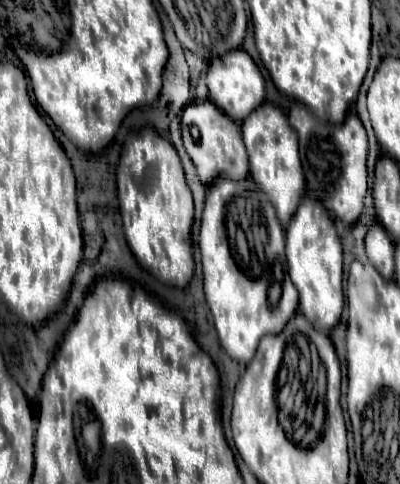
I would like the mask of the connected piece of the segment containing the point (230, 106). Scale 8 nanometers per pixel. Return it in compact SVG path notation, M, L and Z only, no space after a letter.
M243 49L231 51L223 57L215 57L211 61L207 73L207 87L209 87L209 101L215 103L233 121L243 121L255 107L259 107L259 103L263 103L265 97L263 75Z

